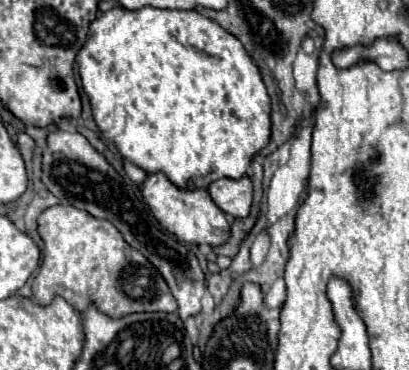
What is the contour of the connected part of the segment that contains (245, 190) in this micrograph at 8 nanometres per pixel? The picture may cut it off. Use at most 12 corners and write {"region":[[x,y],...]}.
{"region":[[249,177],[217,179],[207,187],[231,217],[247,217],[253,199]]}

